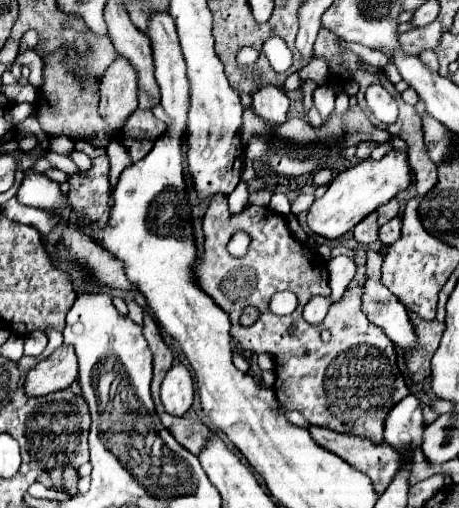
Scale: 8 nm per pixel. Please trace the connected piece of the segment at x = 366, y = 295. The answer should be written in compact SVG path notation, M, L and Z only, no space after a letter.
M367 250L367 276L363 284L363 312L365 316L383 328L383 332L399 344L403 350L411 350L415 346L415 332L413 324L407 316L405 306L399 302L399 298L389 292L381 284L381 262L383 258L375 250Z

